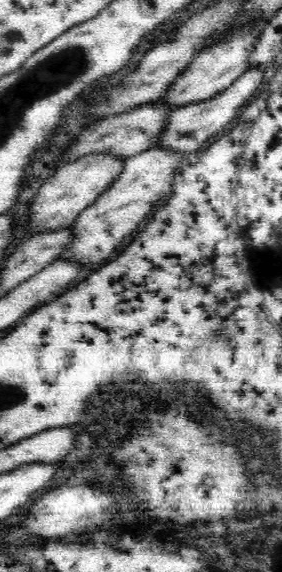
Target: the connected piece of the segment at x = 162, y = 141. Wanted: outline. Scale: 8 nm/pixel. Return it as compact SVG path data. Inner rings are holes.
M255 66L245 71L233 84L225 90L215 94L213 98L203 102L191 103L182 108L171 111L167 118L166 125L160 137L156 140L156 146L162 146L169 153L195 153L200 152L213 138L217 132L225 130L231 125L237 116L237 110L246 104L247 100L255 94L255 90L261 84L265 66Z

